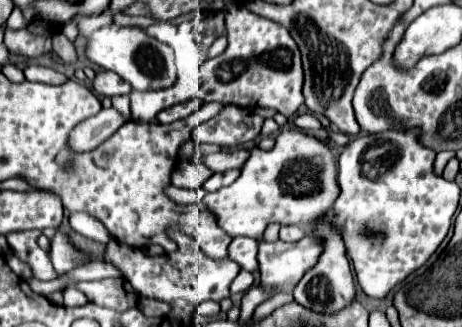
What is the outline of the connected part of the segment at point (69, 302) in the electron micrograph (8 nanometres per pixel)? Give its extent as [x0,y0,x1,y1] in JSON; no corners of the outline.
[64,289,88,307]

